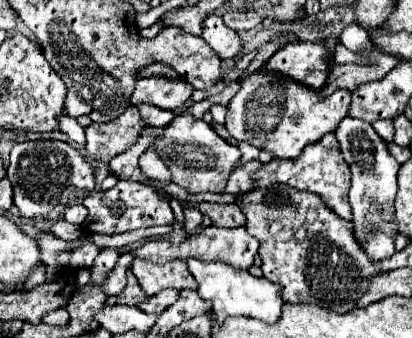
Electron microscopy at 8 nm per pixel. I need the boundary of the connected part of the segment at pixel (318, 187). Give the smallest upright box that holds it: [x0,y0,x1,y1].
[253,134,351,220]

